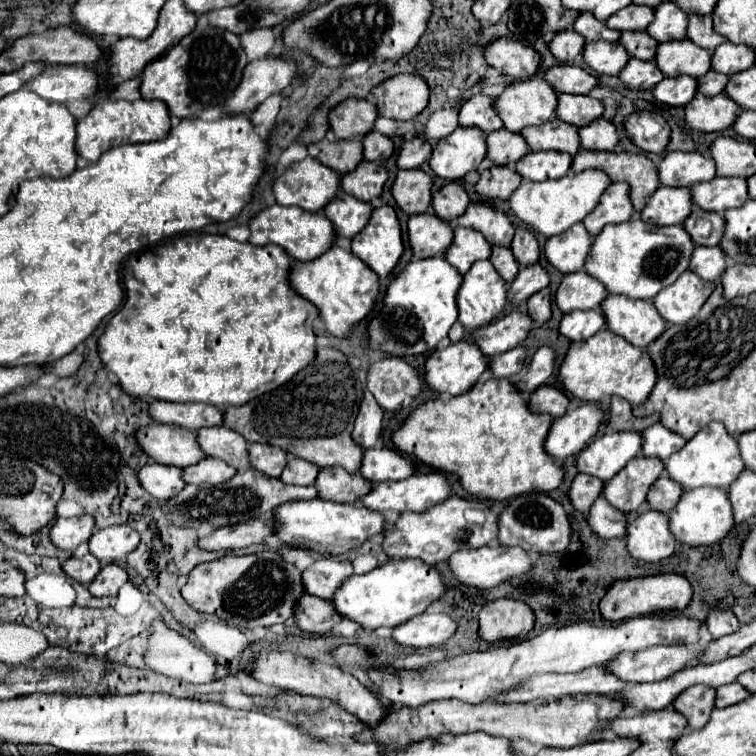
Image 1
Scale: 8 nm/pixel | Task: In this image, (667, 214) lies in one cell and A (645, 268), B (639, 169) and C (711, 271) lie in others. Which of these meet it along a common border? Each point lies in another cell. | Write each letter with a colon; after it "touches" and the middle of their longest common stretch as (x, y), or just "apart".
A: touches (657, 225)
B: touches (646, 200)
C: apart

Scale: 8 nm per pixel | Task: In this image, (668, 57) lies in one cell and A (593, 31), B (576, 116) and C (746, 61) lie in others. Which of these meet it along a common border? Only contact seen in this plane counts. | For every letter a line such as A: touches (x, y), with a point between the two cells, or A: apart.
A: apart
B: apart
C: touches (710, 60)

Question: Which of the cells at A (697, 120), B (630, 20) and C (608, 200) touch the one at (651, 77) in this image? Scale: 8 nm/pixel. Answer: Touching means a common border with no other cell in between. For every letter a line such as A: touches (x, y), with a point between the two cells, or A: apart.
A: apart
B: apart
C: apart

